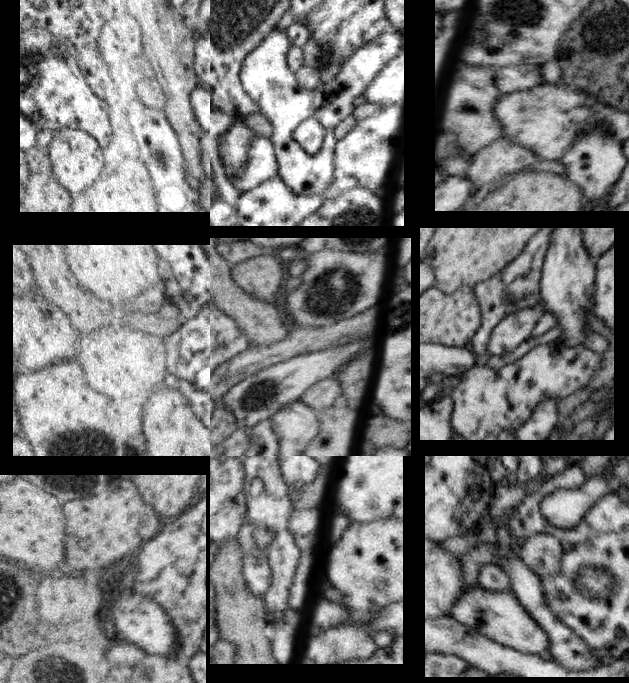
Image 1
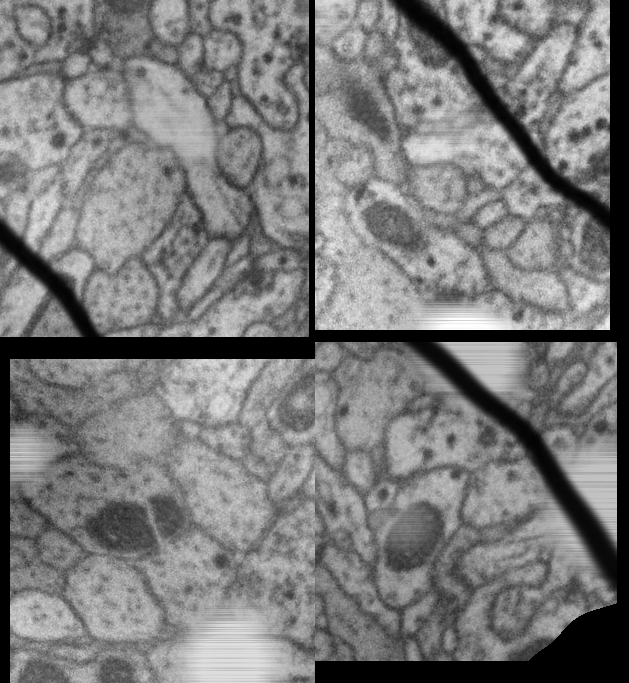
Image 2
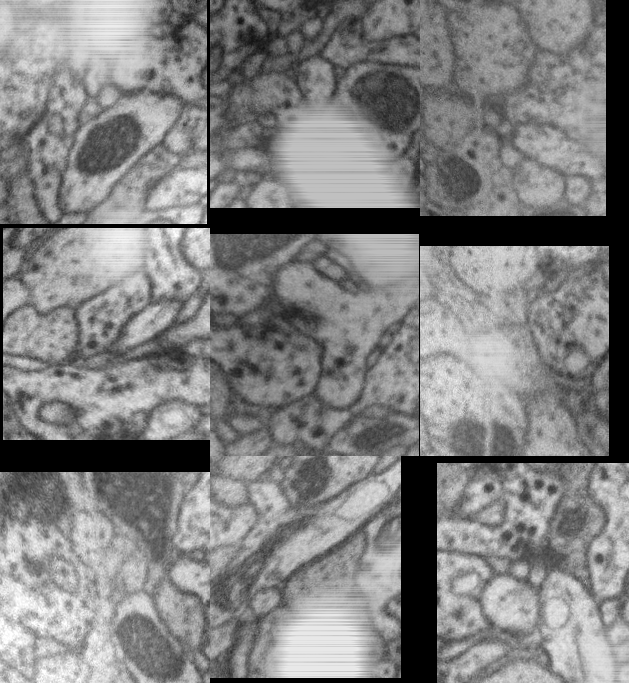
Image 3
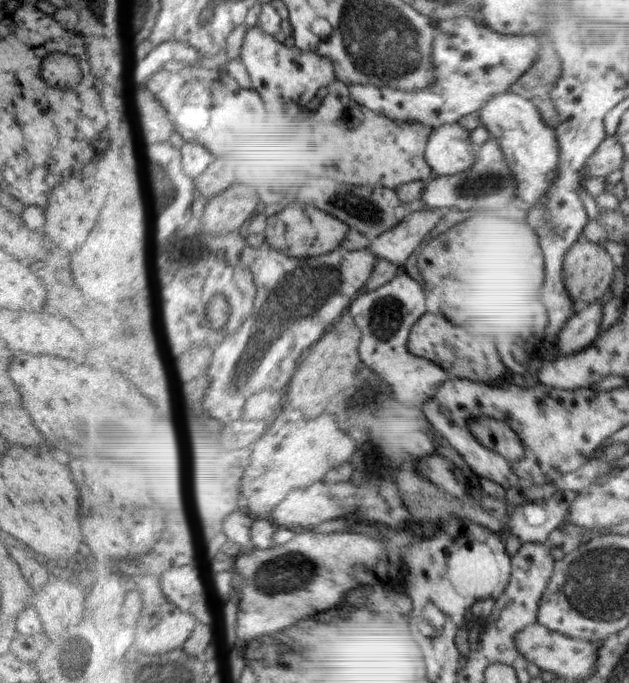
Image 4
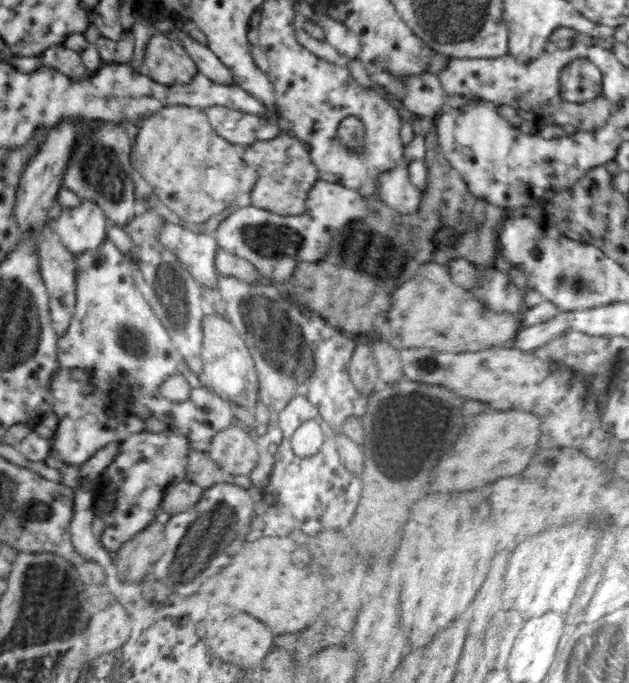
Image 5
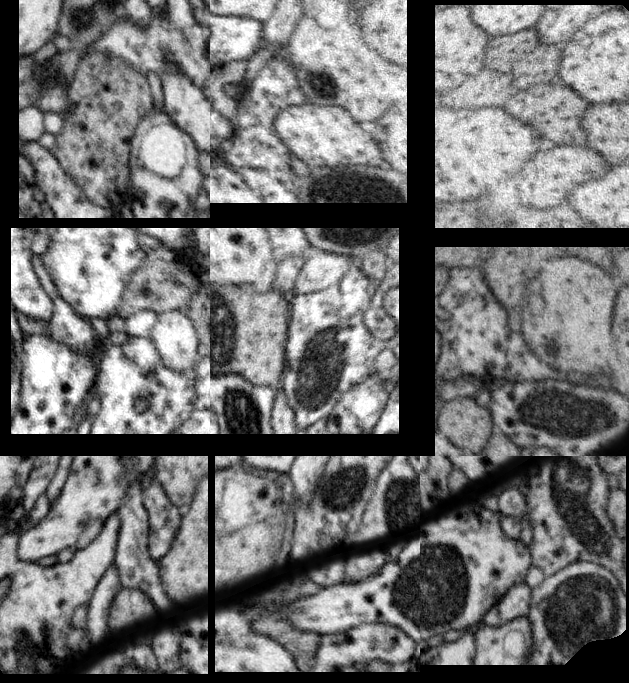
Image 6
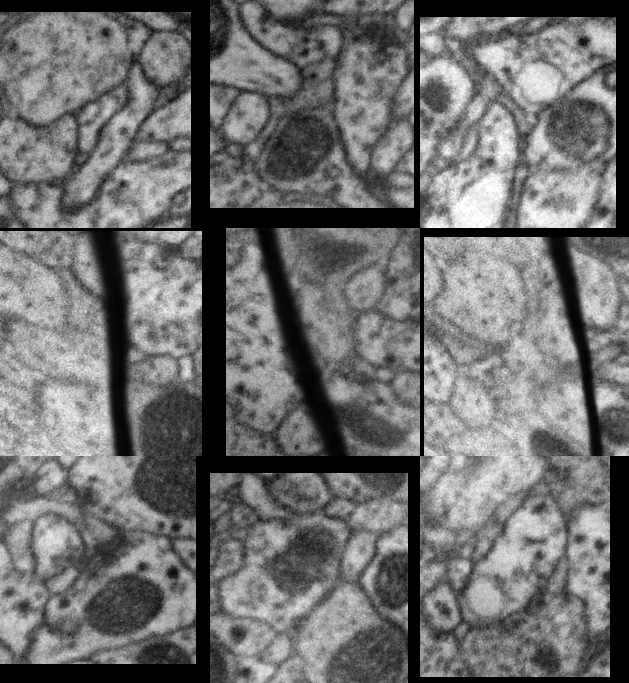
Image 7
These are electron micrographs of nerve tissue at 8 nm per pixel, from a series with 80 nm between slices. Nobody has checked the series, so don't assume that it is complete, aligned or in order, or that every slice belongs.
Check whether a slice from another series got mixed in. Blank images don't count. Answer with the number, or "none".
none

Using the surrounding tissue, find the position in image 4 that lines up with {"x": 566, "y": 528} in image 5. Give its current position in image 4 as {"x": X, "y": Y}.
{"x": 81, "y": 534}

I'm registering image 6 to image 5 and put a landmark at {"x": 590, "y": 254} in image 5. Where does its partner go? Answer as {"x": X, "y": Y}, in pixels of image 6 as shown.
{"x": 139, "y": 149}

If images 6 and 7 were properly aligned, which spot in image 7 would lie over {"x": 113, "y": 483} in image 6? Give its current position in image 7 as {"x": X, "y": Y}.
{"x": 111, "y": 180}

